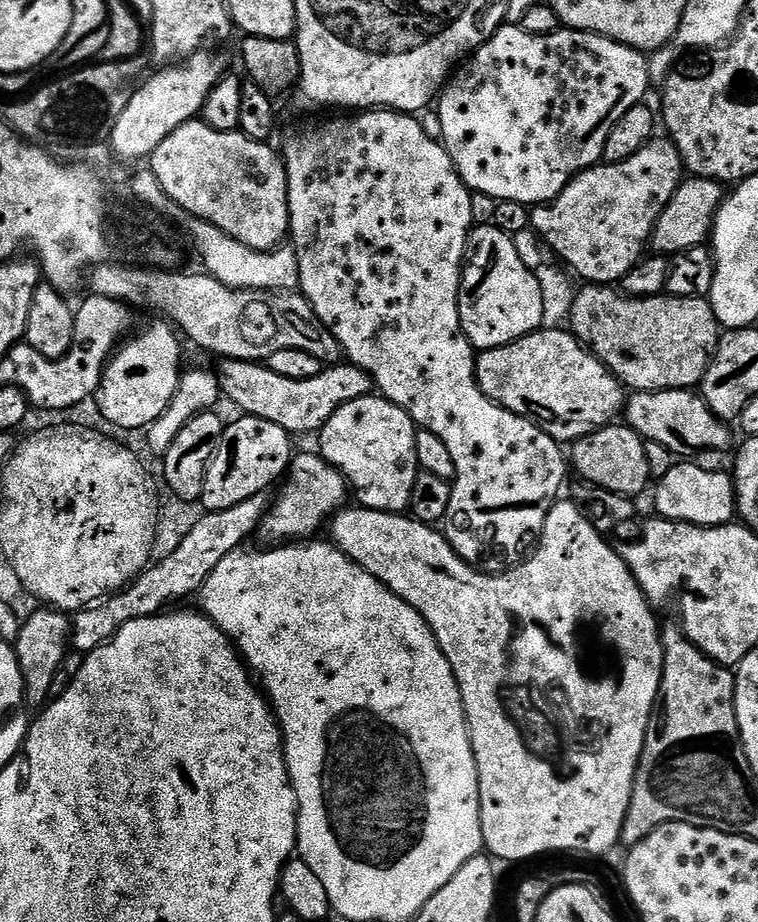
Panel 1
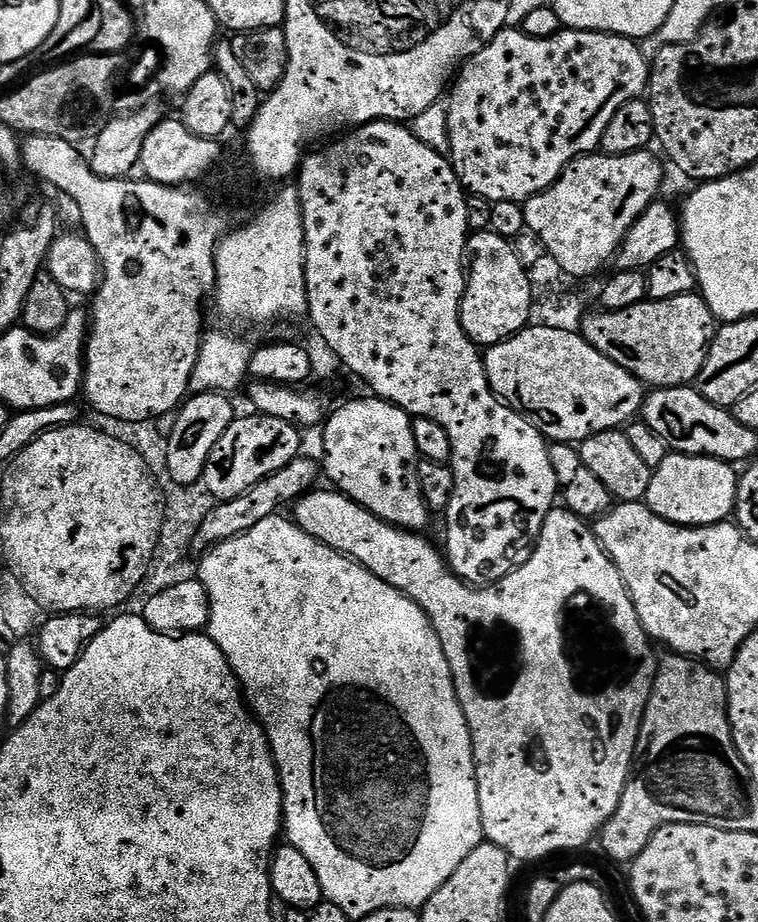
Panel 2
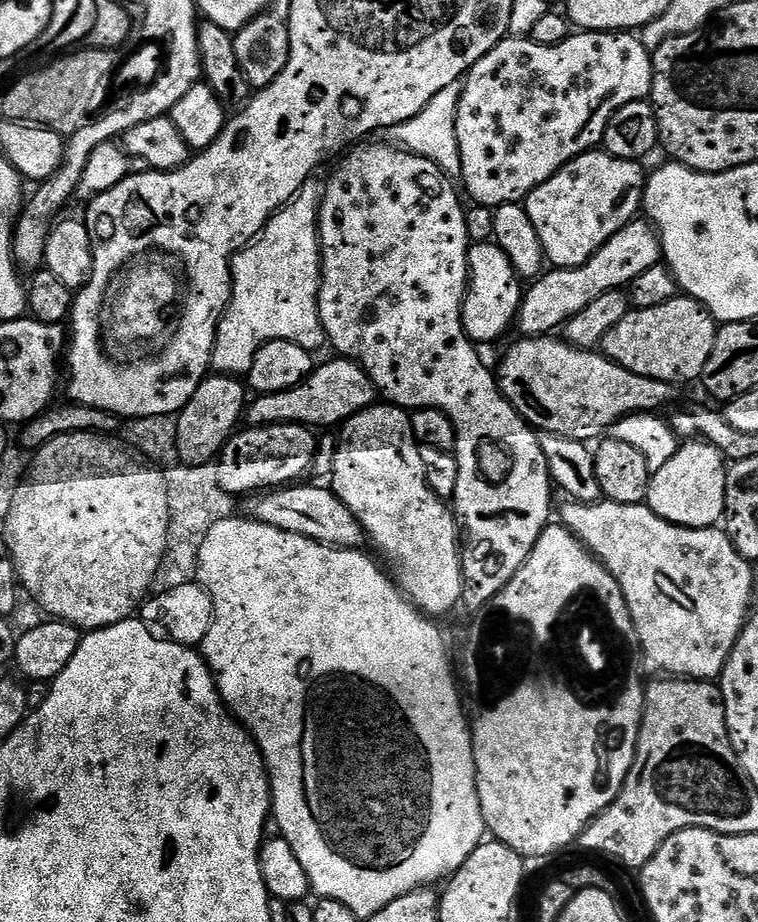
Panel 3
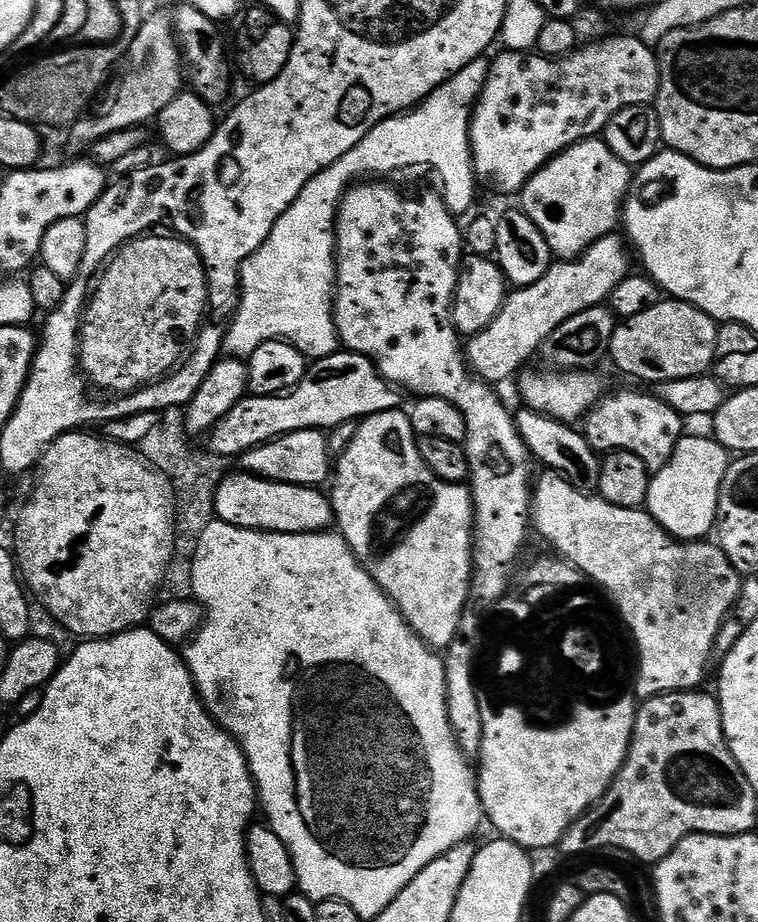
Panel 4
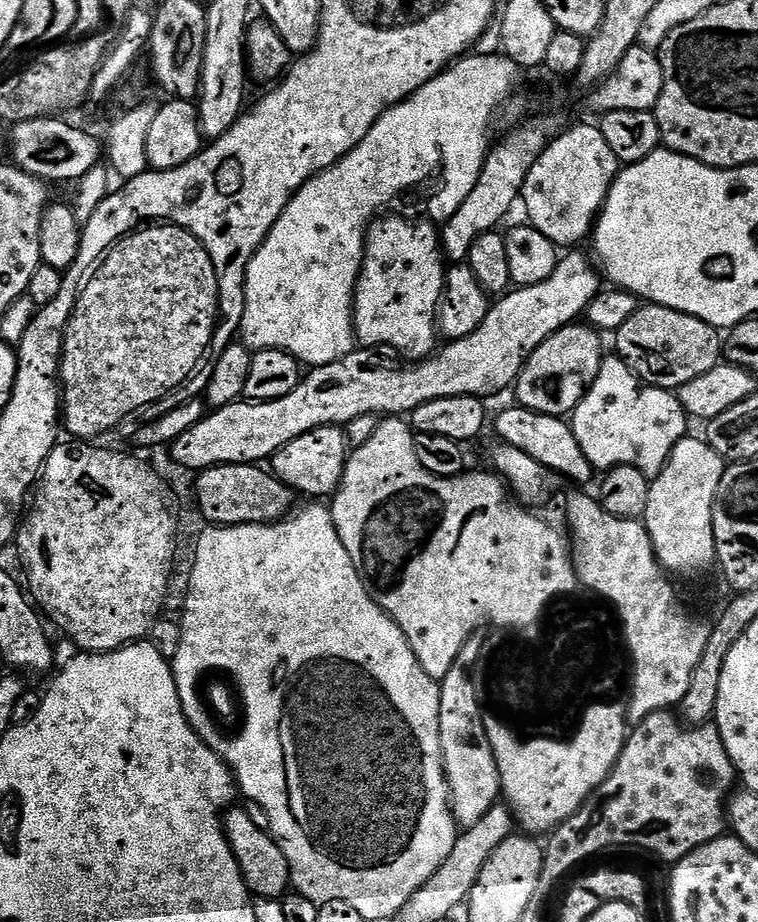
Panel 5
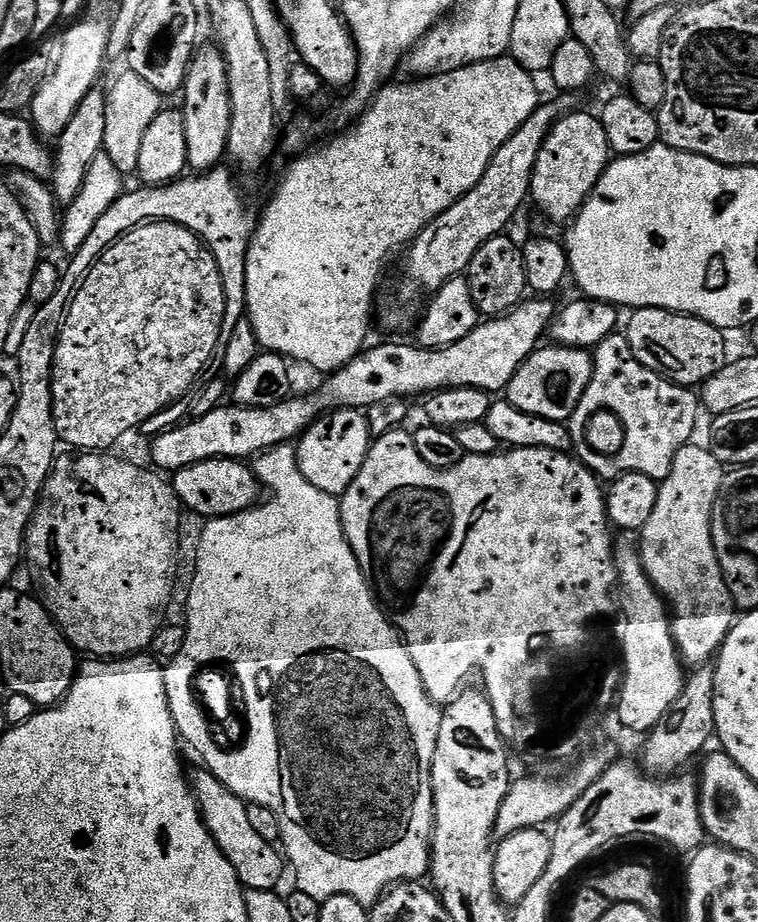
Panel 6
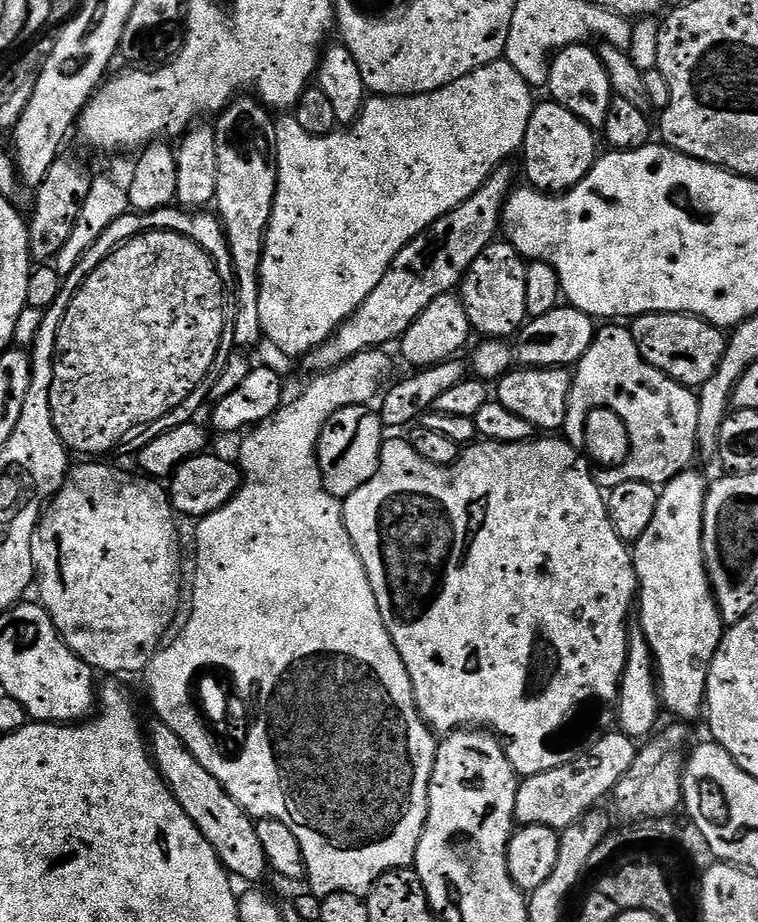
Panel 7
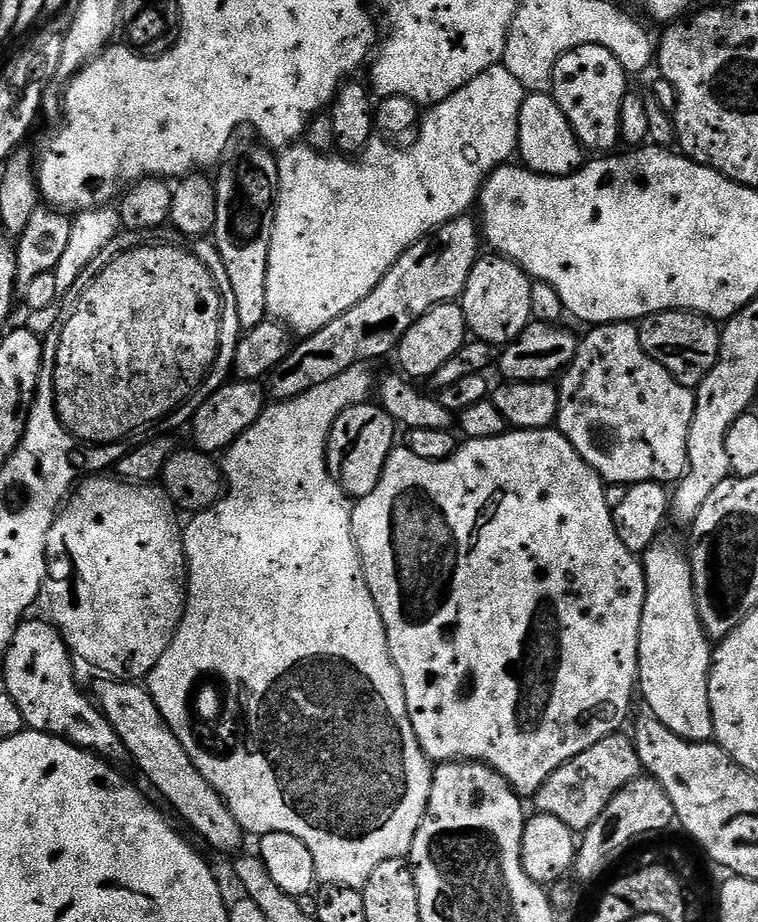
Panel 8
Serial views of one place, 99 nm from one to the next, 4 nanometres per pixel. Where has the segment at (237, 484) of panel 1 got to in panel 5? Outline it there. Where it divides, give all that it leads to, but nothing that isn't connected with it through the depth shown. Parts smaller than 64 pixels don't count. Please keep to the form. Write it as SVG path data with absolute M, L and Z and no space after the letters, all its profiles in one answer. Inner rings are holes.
M327 424L294 438L294 442L286 442L286 446L279 448L270 457L270 471L293 493L300 495L301 492L304 496L312 496L308 498L328 498L340 487L349 455L345 429Z

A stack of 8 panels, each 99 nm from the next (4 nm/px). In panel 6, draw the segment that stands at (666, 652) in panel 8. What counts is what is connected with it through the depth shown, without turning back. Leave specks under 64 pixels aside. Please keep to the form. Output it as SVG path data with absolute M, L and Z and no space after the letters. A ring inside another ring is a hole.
M690 442L678 450L674 466L670 466L670 474L659 481L660 493L654 514L650 514L650 522L646 522L638 536L640 563L644 566L648 581L664 597L670 609L672 636L676 640L676 647L680 649L683 663L688 666L707 665L719 653L738 616L736 602L730 594L730 586L726 586L726 578L722 574L722 566L712 541L712 507L724 485L725 475L725 465L721 464L711 448L699 448L696 442Z

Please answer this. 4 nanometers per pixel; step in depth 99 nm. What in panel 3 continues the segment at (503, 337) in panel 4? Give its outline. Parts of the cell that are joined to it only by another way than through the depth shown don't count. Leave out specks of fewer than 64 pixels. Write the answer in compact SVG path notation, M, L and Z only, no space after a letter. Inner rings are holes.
M647 219L631 220L629 224L622 226L622 230L618 230L618 234L614 234L614 238L607 240L582 266L545 271L539 277L541 280L529 292L527 289L523 293L520 311L516 313L514 321L515 327L517 329L520 327L525 337L555 333L557 329L568 323L569 318L578 314L578 310L586 310L586 306L590 306L594 298L602 298L602 294L607 292L627 289L638 277L646 274L650 266L661 263L661 260L659 232Z

